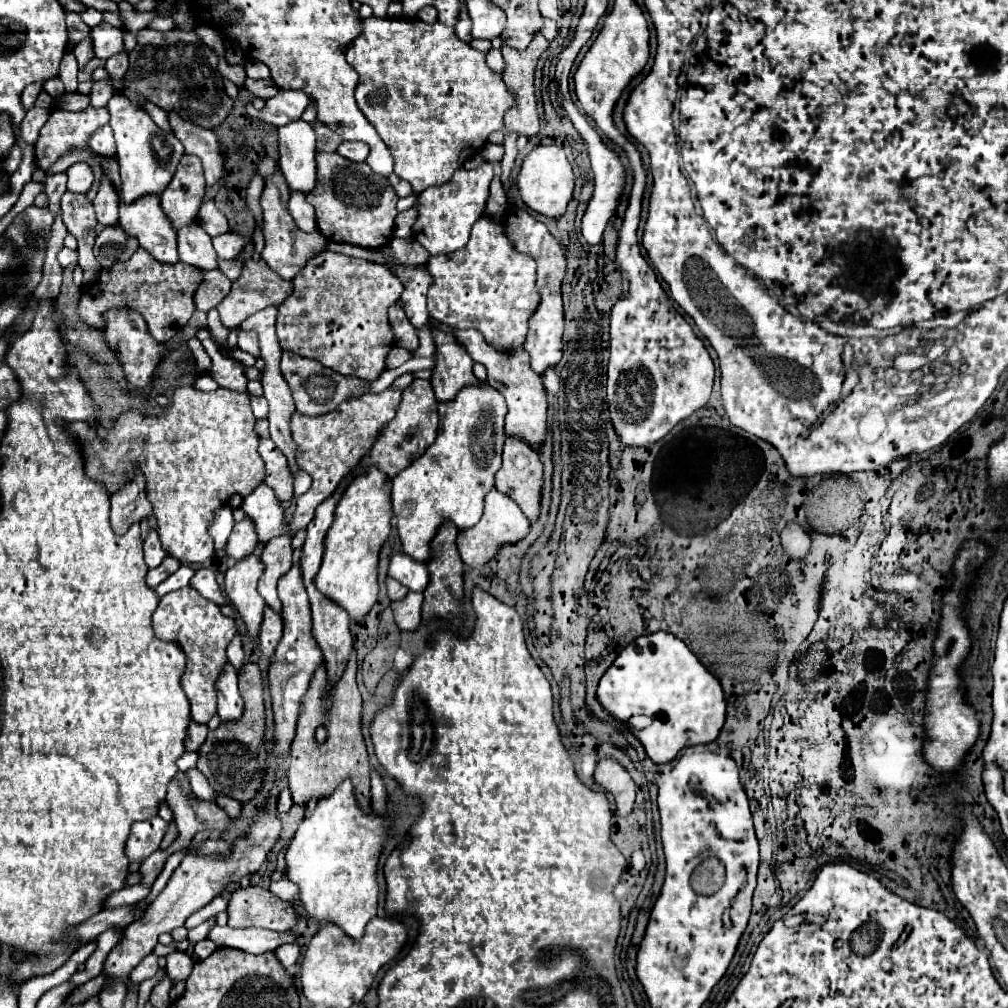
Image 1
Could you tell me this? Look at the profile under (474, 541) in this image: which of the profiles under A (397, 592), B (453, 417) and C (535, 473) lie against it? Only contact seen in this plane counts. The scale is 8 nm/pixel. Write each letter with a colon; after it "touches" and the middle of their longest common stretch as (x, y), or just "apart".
A: apart
B: touches (482, 511)
C: touches (514, 503)

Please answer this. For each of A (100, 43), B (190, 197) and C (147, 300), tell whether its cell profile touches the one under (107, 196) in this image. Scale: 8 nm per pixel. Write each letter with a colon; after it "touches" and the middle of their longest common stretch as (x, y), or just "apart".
A: apart
B: apart
C: apart

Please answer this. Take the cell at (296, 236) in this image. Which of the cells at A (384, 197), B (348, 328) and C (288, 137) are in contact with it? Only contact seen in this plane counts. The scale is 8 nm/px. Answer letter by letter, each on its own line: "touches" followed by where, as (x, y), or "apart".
A: touches (323, 235)
B: touches (305, 264)
C: touches (284, 178)

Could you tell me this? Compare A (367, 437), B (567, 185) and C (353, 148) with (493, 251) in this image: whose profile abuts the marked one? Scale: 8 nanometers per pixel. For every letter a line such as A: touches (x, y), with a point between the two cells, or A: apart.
A: apart
B: apart
C: apart

